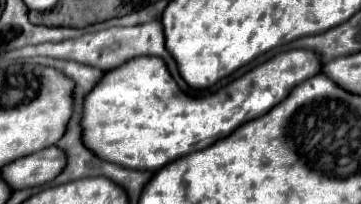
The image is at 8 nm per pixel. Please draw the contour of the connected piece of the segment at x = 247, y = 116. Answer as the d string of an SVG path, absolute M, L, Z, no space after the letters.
M291 49L257 65L215 93L189 95L179 89L161 57L137 57L107 71L89 93L83 111L83 141L105 161L139 171L157 171L183 155L207 149L231 135L239 125L265 115L293 87L321 73L321 69L323 61L317 61L307 49Z

